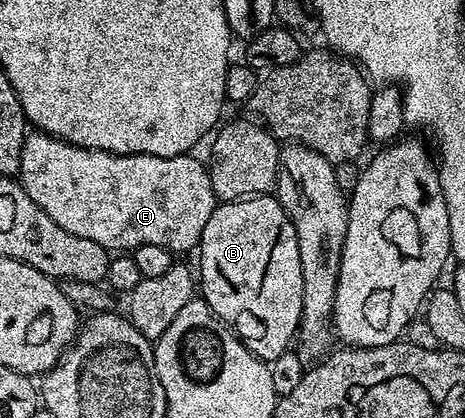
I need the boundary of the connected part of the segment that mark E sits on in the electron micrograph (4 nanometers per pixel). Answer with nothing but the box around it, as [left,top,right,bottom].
[17,130,217,254]

